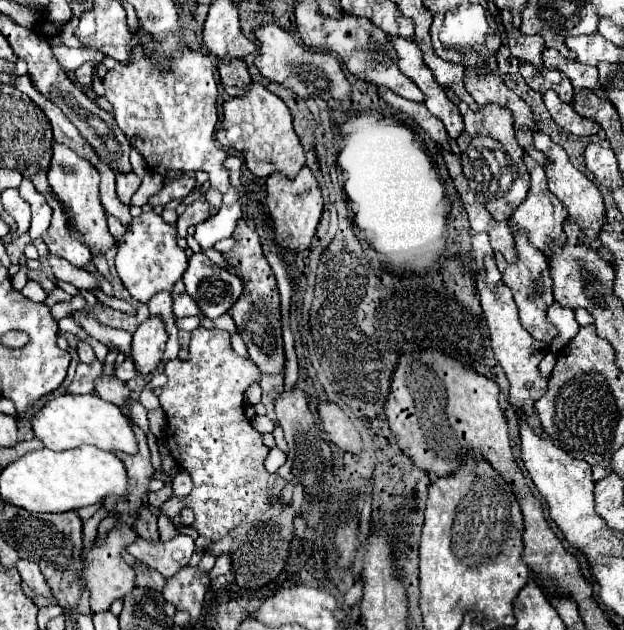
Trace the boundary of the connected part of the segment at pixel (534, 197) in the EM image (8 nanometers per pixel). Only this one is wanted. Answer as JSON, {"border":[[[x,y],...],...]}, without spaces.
{"border":[[[524,153],[524,163],[530,173],[530,191],[528,191],[528,197],[522,201],[520,209],[516,209],[512,213],[512,219],[518,227],[522,227],[528,233],[530,243],[534,247],[538,247],[540,251],[544,251],[544,255],[548,255],[548,241],[562,245],[566,239],[566,235],[562,231],[562,221],[568,213],[564,213],[564,205],[560,205],[560,201],[556,201],[556,197],[552,197],[552,191],[548,189],[548,183],[546,183],[544,167],[540,167],[540,163],[536,163],[532,157],[528,157],[528,153]]]}

